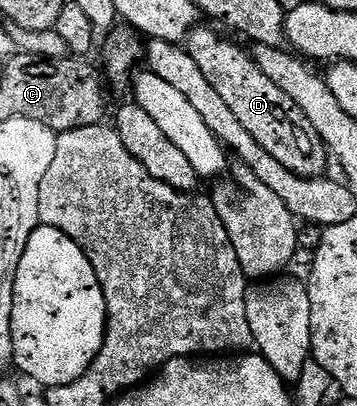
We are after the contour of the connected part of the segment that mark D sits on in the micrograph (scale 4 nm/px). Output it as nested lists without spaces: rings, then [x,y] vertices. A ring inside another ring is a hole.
[[[198,26],[187,37],[187,51],[206,75],[207,82],[218,91],[218,95],[222,95],[223,102],[234,111],[235,118],[267,154],[300,177],[326,175],[331,157],[318,130],[307,114],[259,69],[247,50],[245,52],[209,28]]]

